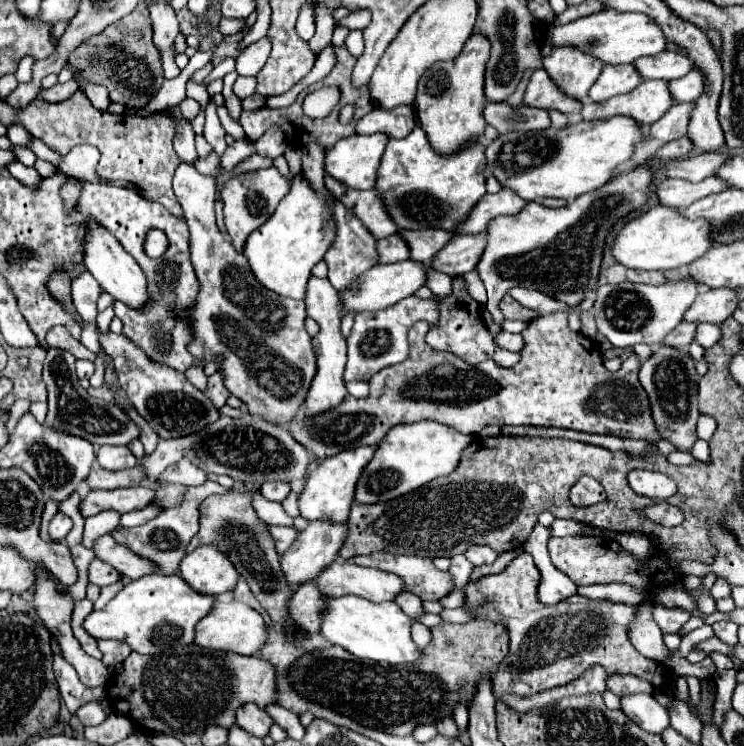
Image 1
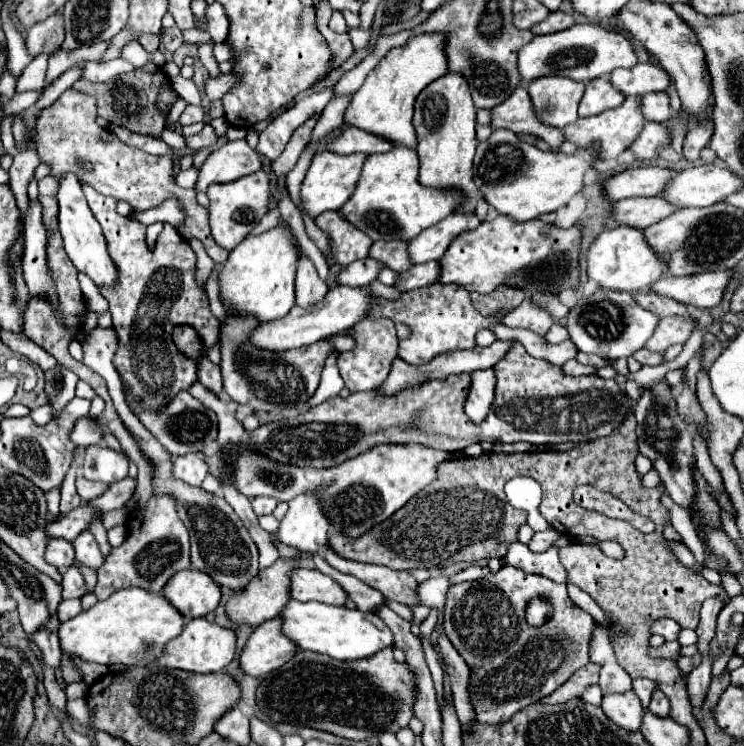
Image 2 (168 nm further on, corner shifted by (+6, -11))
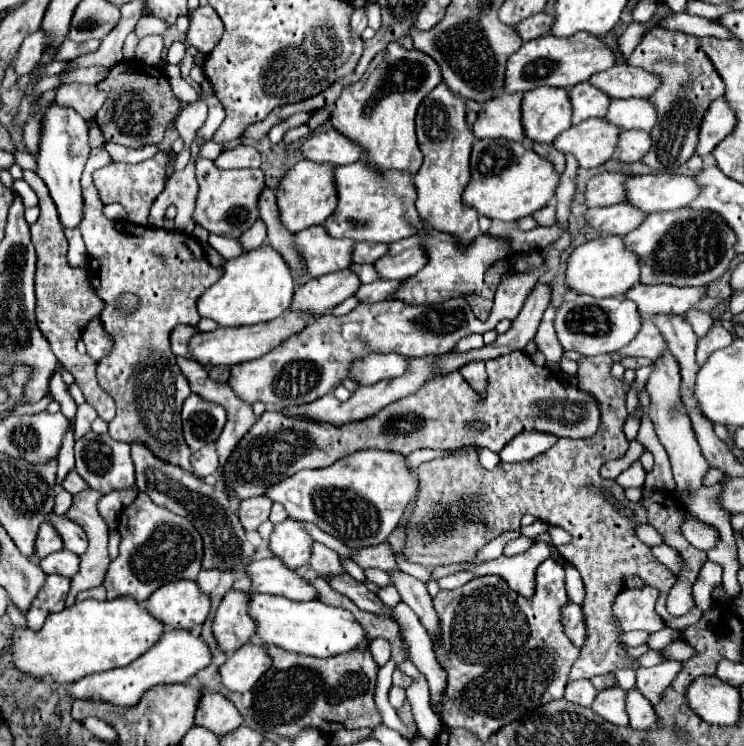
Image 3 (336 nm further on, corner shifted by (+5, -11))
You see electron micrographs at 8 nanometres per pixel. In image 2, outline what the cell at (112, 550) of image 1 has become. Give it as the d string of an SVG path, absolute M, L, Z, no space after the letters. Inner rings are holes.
M83 531L73 541L73 547L75 547L75 561L79 561L81 565L91 567L91 569L99 569L105 563L105 557L99 551L97 541L95 541L95 537L93 537L91 531Z

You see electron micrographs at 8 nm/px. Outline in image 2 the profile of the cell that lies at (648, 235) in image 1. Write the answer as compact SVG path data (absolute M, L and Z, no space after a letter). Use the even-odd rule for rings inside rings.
M621 225L611 231L603 231L589 247L587 255L587 275L597 281L603 289L615 291L639 291L651 287L669 273L669 257L659 255L645 239L643 229Z

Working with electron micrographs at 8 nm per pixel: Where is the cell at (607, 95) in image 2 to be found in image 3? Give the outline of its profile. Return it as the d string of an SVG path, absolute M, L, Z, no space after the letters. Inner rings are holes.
M588 81L570 87L568 97L572 103L572 125L592 117L604 117L606 107L610 105L610 99L606 99L606 95L602 95L596 87L590 87Z

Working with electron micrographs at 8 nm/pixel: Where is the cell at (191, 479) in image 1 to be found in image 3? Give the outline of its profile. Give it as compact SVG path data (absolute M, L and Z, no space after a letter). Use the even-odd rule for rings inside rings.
M206 445L206 447L202 447L200 451L192 453L190 463L192 463L194 473L196 473L198 477L206 477L206 475L216 473L216 471L218 471L218 467L220 467L216 447L214 447L214 445Z

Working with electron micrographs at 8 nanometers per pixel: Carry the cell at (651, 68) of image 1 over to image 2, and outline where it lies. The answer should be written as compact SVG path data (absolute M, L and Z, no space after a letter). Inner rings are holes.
M639 63L631 69L615 69L609 79L627 97L665 91L673 83L673 77L653 63Z

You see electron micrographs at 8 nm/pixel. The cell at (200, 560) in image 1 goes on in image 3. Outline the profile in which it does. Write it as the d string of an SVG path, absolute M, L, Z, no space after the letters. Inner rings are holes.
M180 579L154 591L150 599L146 599L144 609L168 627L196 631L208 617L210 597L204 595L194 581Z

